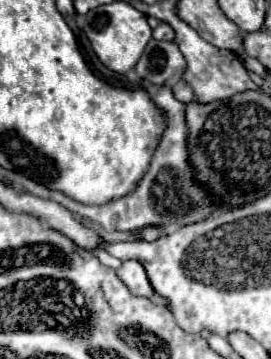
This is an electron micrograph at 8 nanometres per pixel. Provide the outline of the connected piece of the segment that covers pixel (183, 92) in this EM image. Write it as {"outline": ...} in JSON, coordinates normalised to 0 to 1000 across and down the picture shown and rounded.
{"outline":[[[672,226],[635,242],[635,259],[642,259],[642,270],[649,270],[657,281],[672,281],[672,287],[701,287],[701,281],[708,281],[708,253],[701,253],[701,242],[686,242],[686,231],[672,231]]]}

